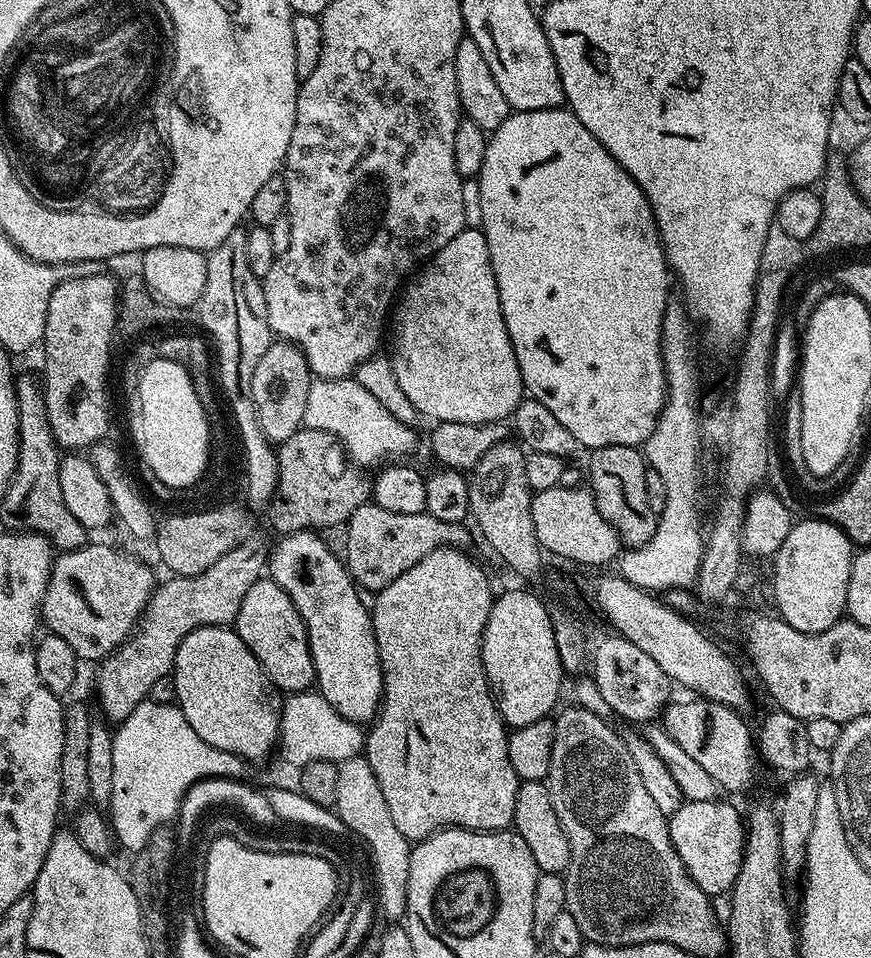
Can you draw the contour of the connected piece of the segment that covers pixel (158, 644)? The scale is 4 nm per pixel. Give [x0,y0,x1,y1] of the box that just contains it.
[96,538,269,726]

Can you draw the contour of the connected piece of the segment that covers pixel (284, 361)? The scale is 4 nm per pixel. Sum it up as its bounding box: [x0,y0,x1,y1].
[250,339,313,445]

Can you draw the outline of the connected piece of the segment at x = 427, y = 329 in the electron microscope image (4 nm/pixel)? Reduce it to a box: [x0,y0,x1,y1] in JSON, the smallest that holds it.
[392,226,526,424]

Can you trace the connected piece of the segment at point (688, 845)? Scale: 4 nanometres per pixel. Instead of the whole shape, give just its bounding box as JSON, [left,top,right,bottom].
[668,798,746,898]

